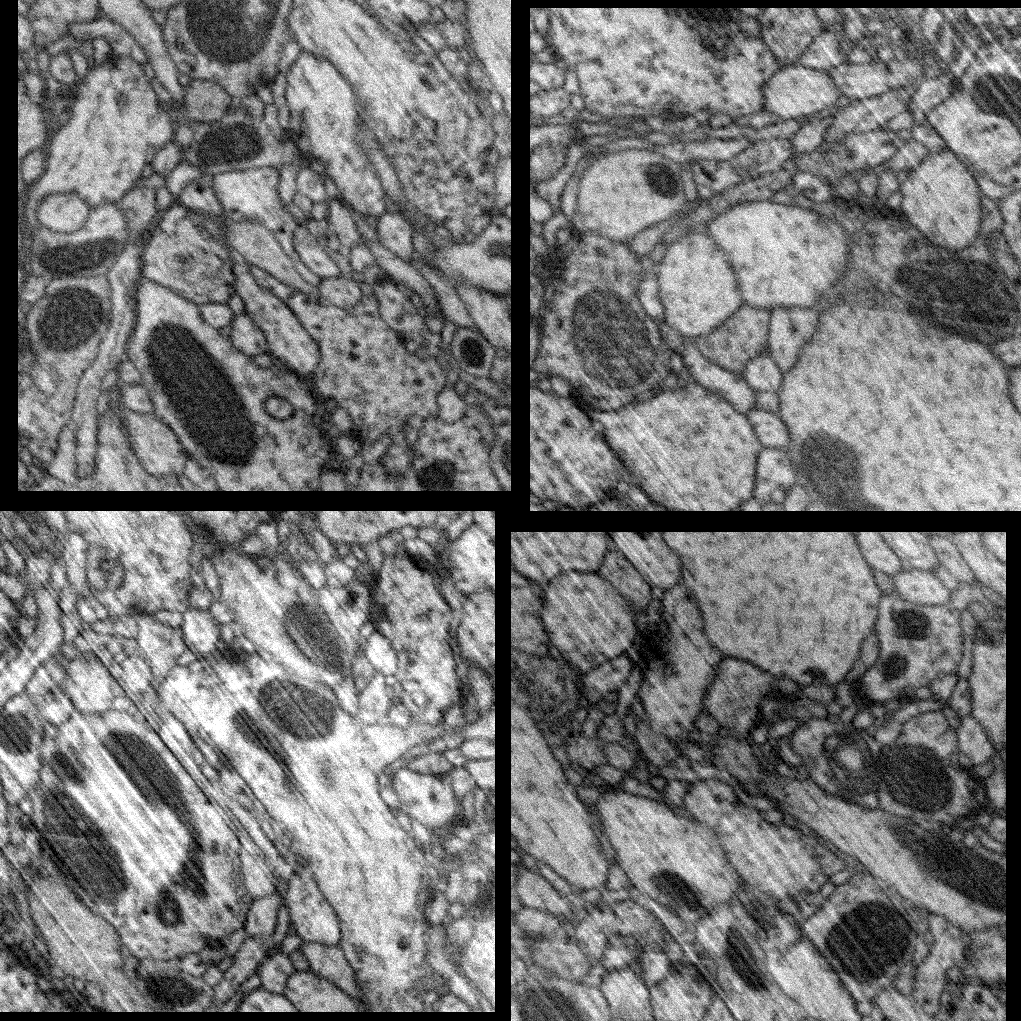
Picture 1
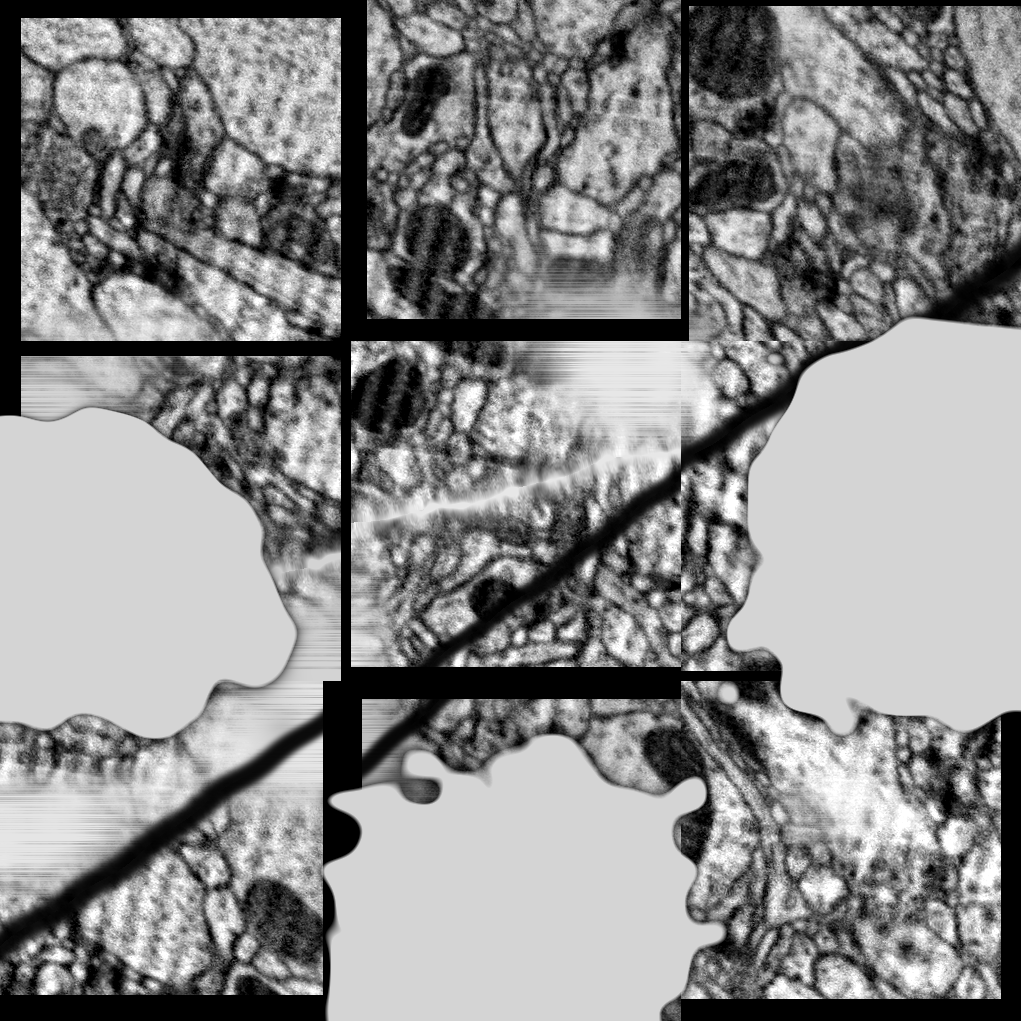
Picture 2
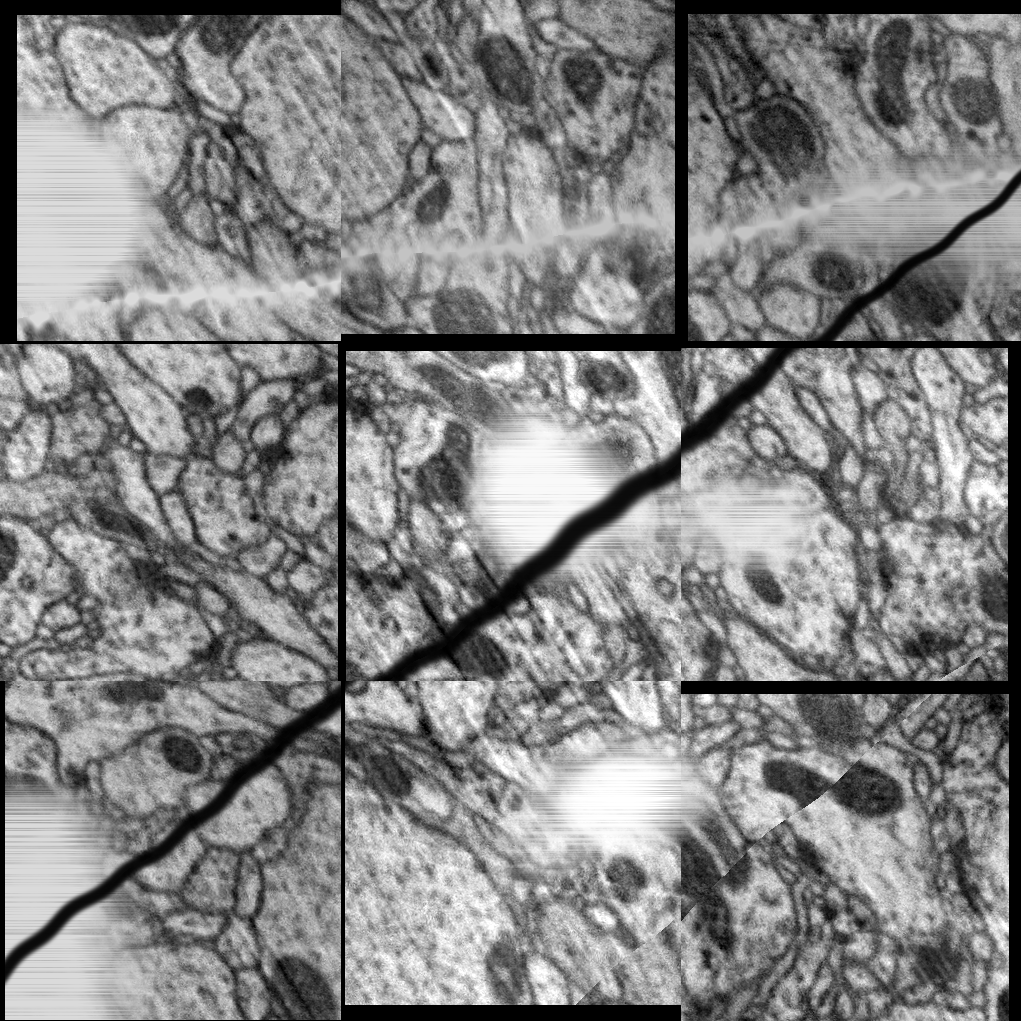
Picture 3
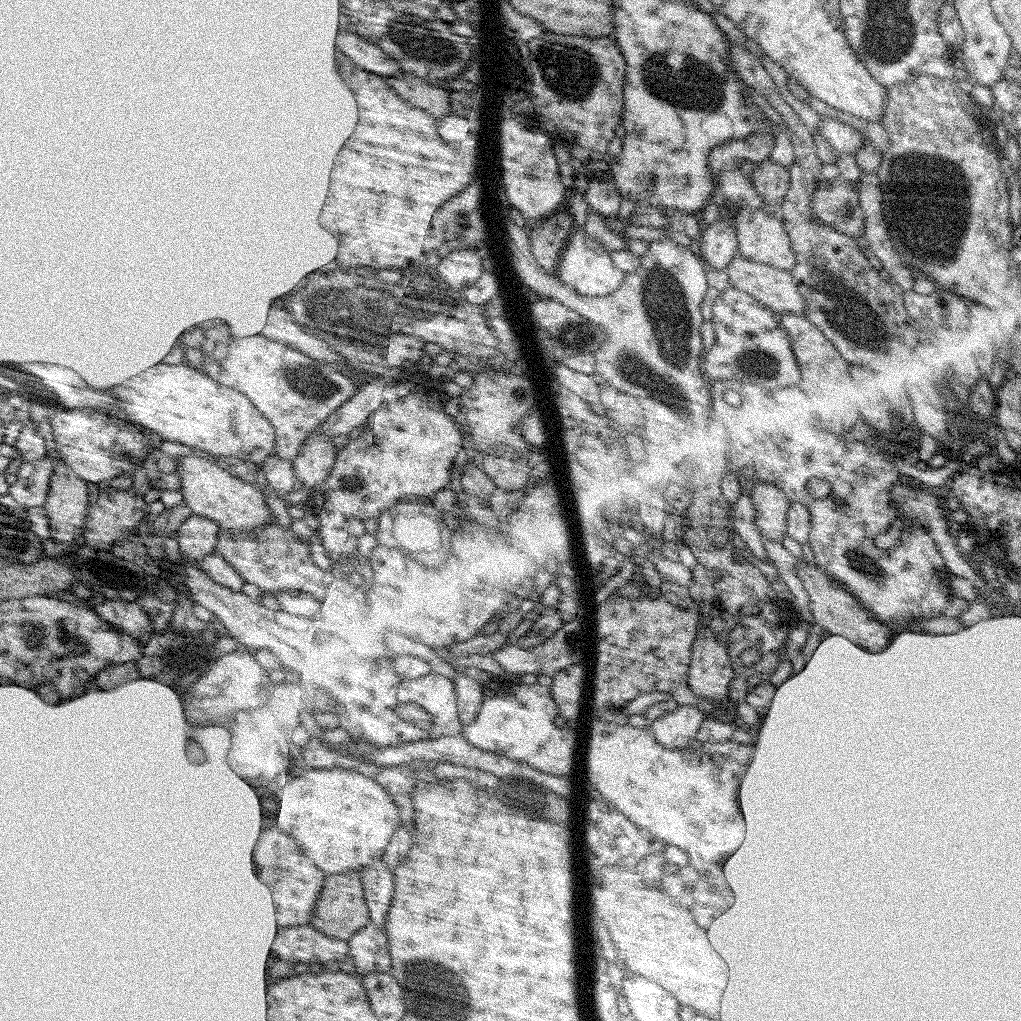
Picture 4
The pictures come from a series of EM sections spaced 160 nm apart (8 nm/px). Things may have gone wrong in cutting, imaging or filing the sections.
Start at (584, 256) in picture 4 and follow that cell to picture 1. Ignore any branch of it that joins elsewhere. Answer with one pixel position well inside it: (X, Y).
(61, 212)

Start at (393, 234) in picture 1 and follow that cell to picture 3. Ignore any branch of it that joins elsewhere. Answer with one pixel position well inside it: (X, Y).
(944, 390)

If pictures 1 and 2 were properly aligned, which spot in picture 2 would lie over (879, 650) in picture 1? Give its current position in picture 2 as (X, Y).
(402, 104)

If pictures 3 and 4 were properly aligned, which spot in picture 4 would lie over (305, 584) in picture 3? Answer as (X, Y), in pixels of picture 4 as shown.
(379, 580)

